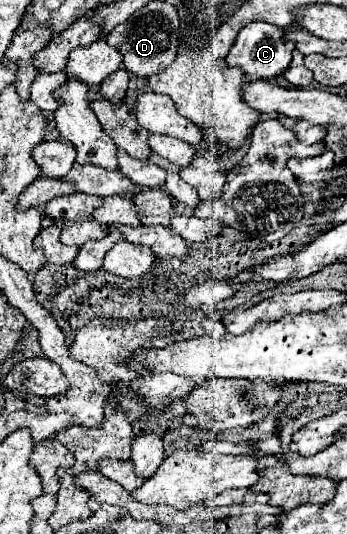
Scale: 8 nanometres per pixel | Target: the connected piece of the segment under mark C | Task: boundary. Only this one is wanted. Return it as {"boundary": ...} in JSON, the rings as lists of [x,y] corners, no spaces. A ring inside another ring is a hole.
{"boundary":[[[264,21],[250,23],[238,33],[226,61],[230,63],[230,67],[238,65],[246,73],[248,79],[270,81],[270,79],[274,79],[274,77],[278,77],[286,71],[286,67],[292,61],[292,51],[296,49],[294,41],[284,41],[284,33],[286,31],[282,27],[276,27],[276,25],[270,25],[270,23],[264,23]]]}

